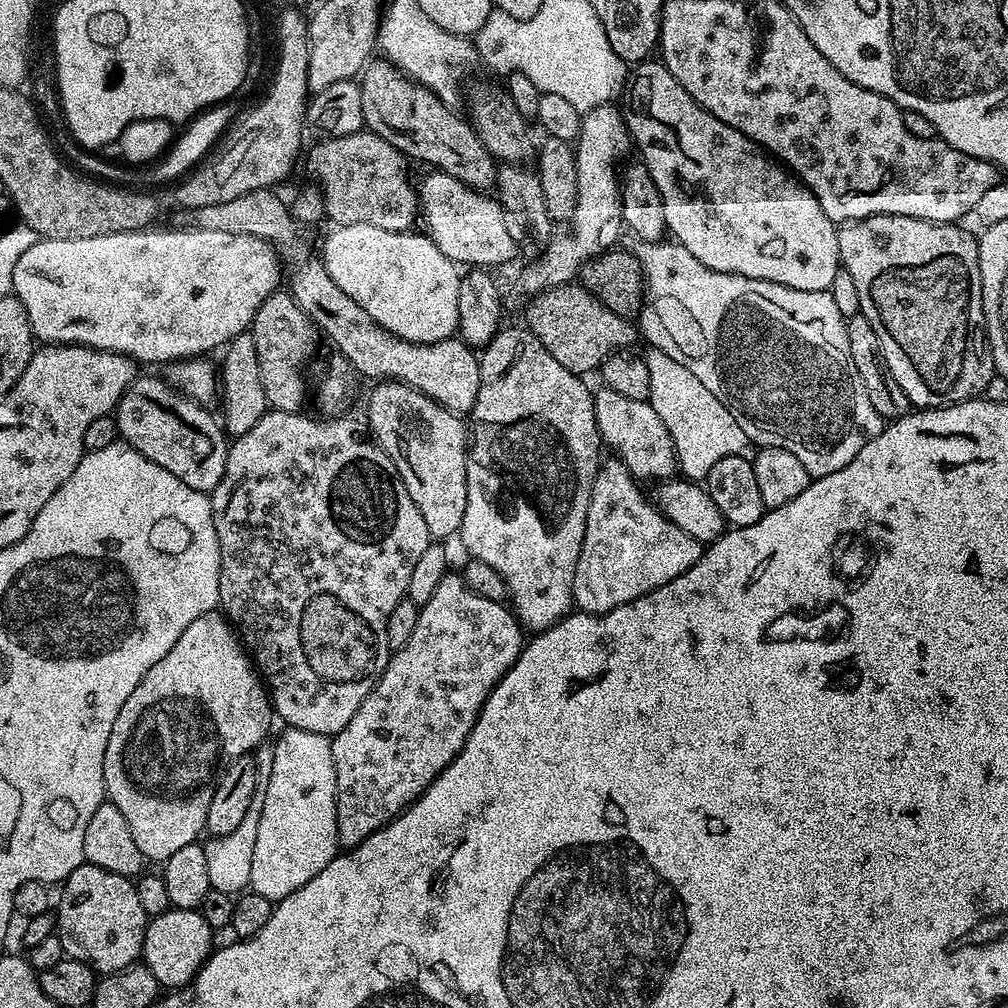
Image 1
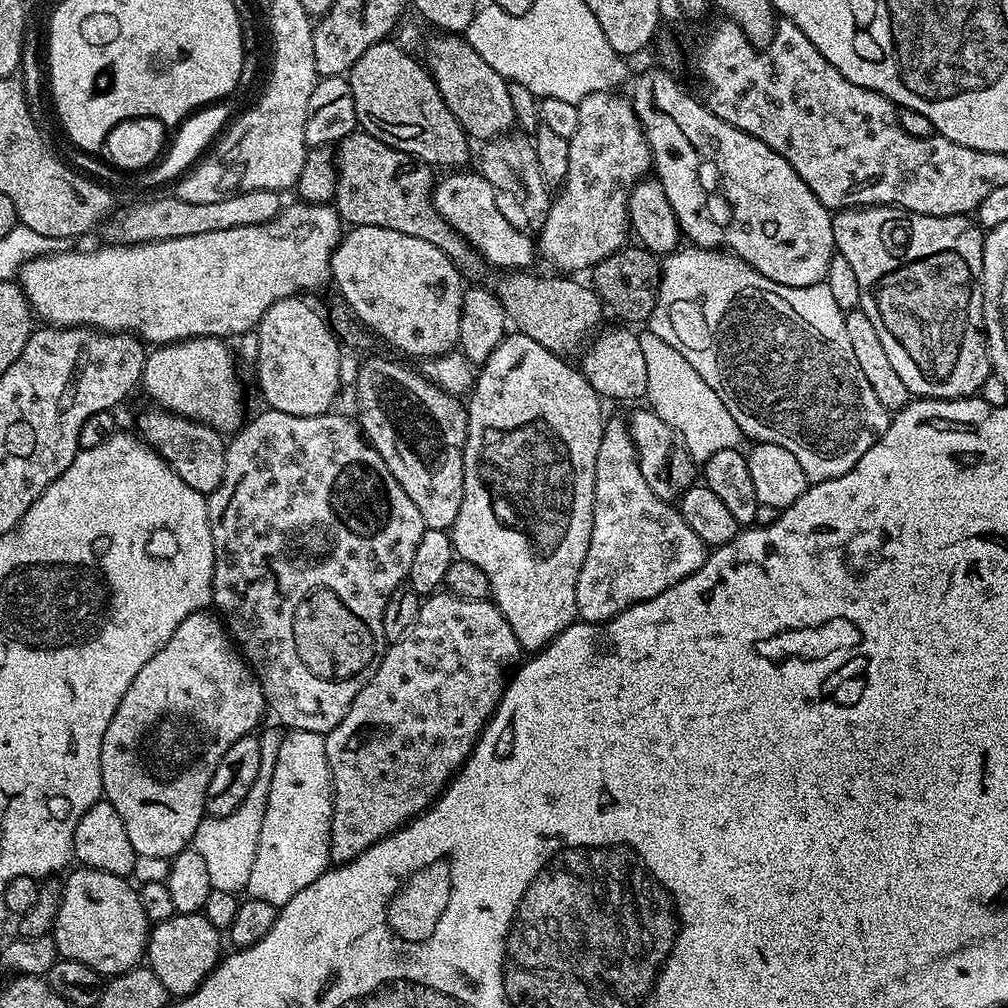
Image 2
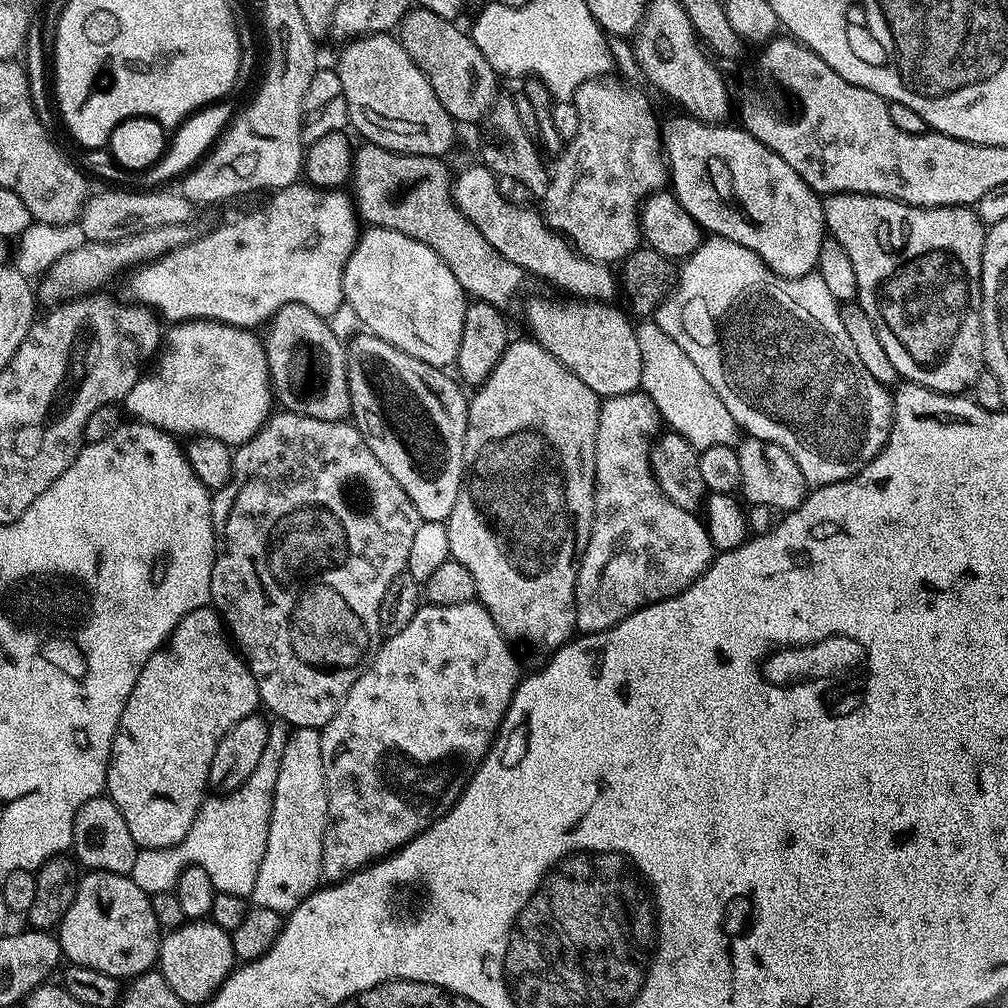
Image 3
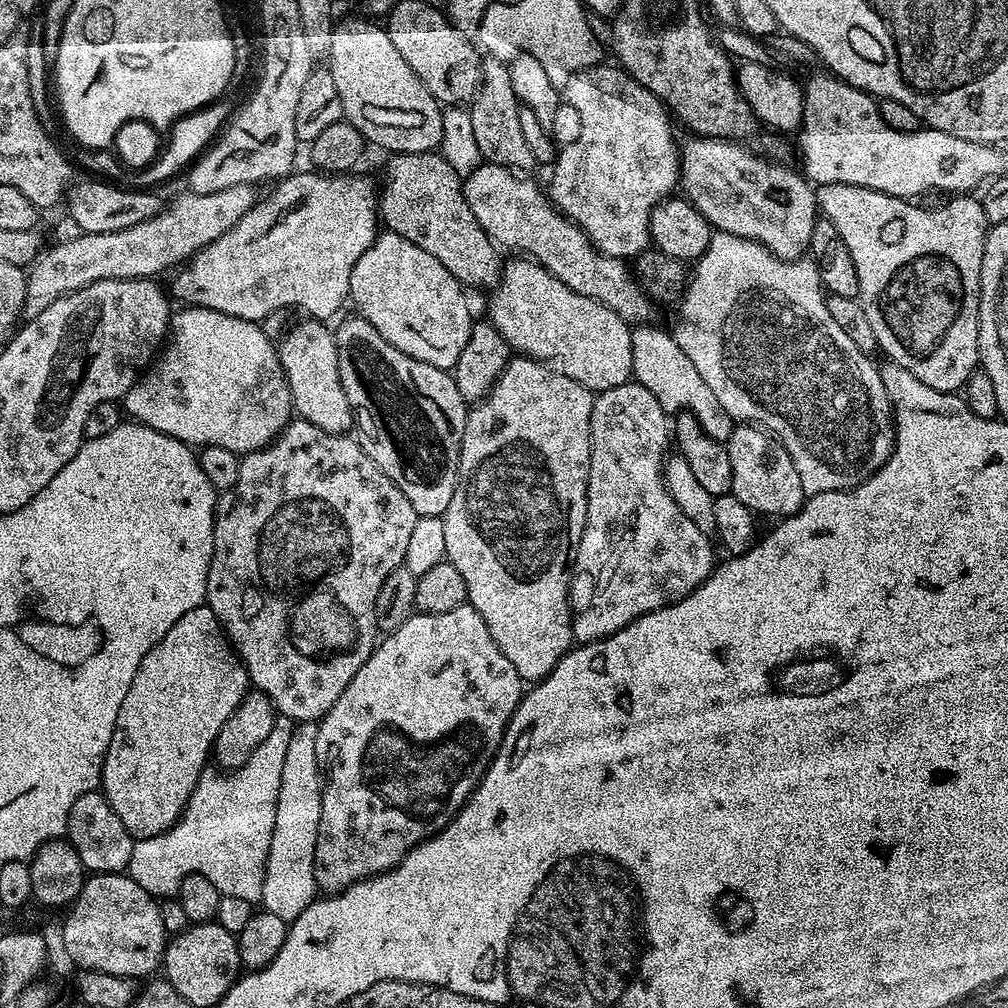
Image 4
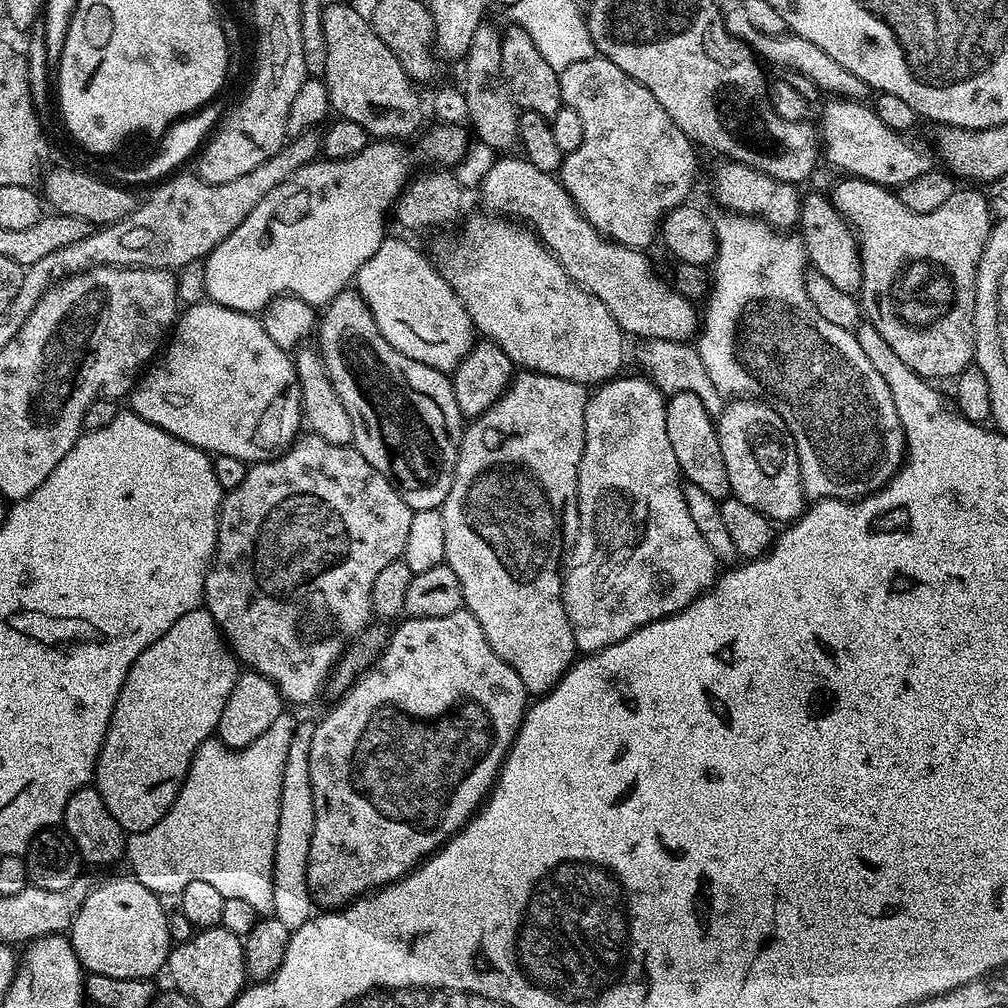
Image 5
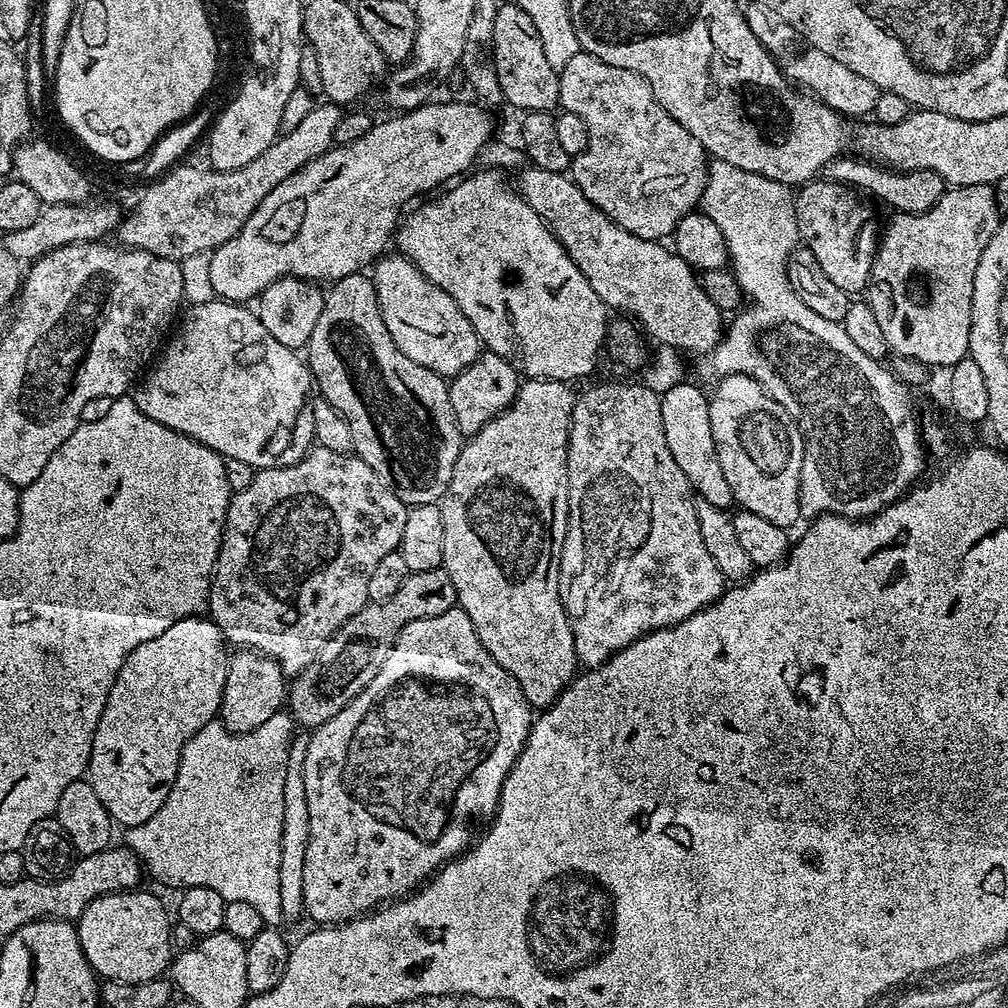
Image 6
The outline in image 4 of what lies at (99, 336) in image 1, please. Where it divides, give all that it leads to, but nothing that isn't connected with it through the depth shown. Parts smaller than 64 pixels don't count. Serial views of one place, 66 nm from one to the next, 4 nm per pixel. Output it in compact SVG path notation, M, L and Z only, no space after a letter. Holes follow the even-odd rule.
M307 170L308 172L293 171L291 174L283 177L275 185L276 188L268 197L261 199L246 213L238 222L238 226L234 226L230 230L226 230L226 234L222 234L222 238L218 238L214 242L210 242L210 246L206 246L202 251L196 253L191 260L187 261L175 273L176 281L173 282L170 292L173 297L176 296L185 305L193 308L209 308L210 310L218 310L222 314L230 314L234 318L242 318L243 320L255 320L263 322L273 313L279 313L284 308L300 307L301 313L307 314L309 317L331 321L331 316L343 306L344 300L349 299L348 287L350 286L350 274L354 270L354 266L358 262L358 258L362 258L362 254L366 251L377 238L378 235L378 188L374 183L371 184L364 176L356 176L357 174L325 174L319 170Z

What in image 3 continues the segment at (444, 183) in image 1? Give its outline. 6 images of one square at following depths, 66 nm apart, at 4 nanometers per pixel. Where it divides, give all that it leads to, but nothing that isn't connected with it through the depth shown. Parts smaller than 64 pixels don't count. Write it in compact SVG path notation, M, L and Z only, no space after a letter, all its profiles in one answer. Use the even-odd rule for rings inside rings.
M477 166L468 168L455 177L452 185L452 201L460 213L472 222L476 229L510 262L523 268L525 273L541 276L558 288L565 288L571 297L584 302L612 302L618 296L618 280L613 269L599 260L581 256L560 233L548 227L547 220L532 208L519 208L504 200L501 185L490 169Z

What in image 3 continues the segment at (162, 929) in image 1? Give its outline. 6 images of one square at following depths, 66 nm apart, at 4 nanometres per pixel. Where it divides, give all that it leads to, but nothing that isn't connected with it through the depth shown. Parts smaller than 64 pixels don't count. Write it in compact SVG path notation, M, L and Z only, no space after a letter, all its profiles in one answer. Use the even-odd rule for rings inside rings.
M211 919L188 920L160 937L158 970L186 1006L203 1006L220 989L222 982L226 982L237 964L232 933L222 930L222 926L213 924Z

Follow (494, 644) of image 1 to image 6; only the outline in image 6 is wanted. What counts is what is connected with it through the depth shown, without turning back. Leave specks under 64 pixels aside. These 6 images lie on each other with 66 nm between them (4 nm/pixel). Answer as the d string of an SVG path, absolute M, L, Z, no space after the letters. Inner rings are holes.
M459 606L446 610L446 614L438 614L434 618L418 618L418 622L409 622L400 631L400 637L396 639L396 645L390 650L390 654L386 654L386 662L382 662L382 670L378 670L378 674L374 674L374 678L370 678L370 686L366 686L362 690L362 694L355 696L338 714L334 714L334 718L330 718L330 722L321 724L319 728L315 729L308 736L308 749L306 750L306 762L304 763L304 781L306 782L306 806L310 813L310 842L306 842L306 867L302 870L302 894L304 895L304 910L307 919L312 919L311 923L316 926L347 924L349 920L355 920L357 916L363 916L379 909L381 906L387 905L389 902L403 900L404 897L413 895L417 889L427 884L444 865L449 864L451 860L467 852L477 837L487 829L492 819L496 816L498 802L502 794L502 786L506 782L514 762L522 754L524 743L528 741L528 734L532 730L533 719L534 710L526 702L526 694L522 694L522 686L518 686L516 679L506 670L502 670L502 666L498 666L498 662L494 662L494 658L486 650L486 646L482 646L482 642L474 630L474 622L470 622L470 618Z

